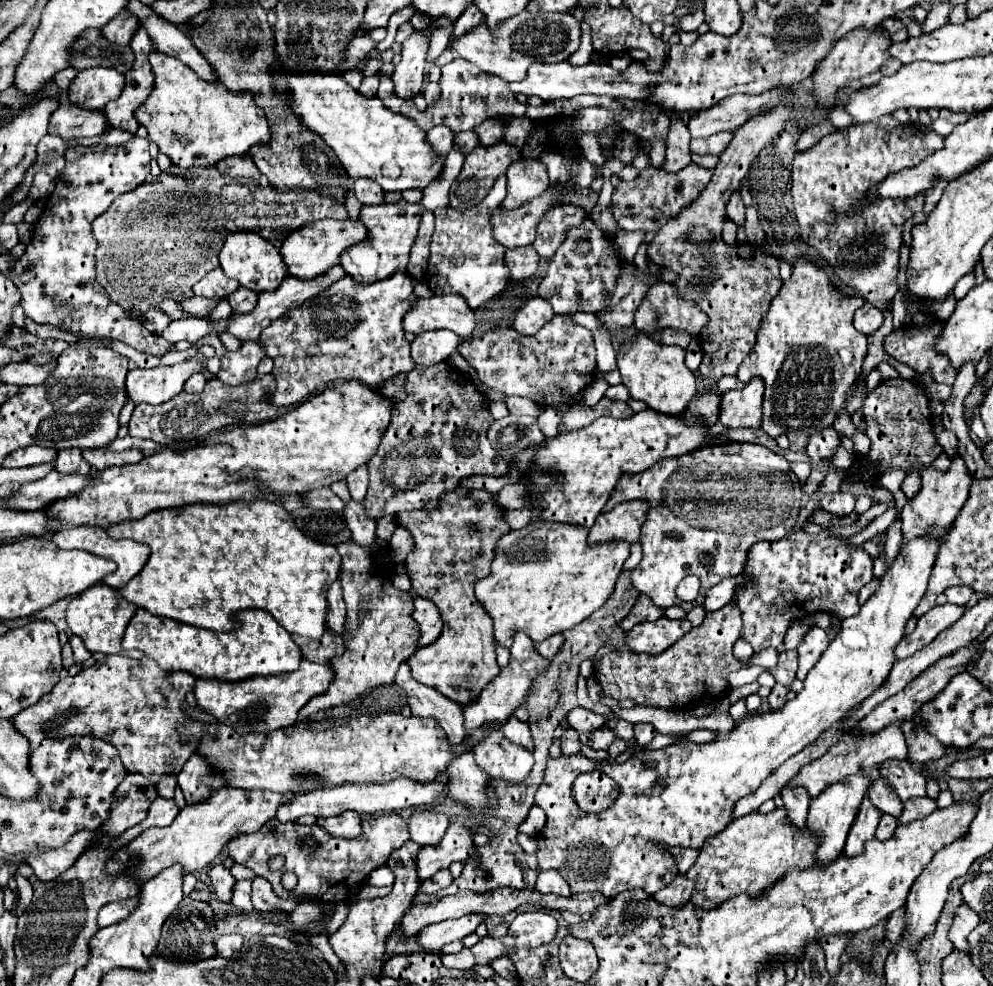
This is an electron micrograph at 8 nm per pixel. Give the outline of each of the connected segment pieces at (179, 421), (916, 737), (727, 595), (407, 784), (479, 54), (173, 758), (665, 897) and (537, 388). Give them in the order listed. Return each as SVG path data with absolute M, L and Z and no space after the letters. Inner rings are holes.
M271 373L269 375L263 375L263 377L257 377L253 379L251 383L243 383L239 387L227 387L225 383L219 383L217 377L211 377L205 385L205 391L199 393L199 395L189 395L185 391L181 391L179 395L175 395L173 399L169 399L167 403L161 403L161 405L149 405L149 403L139 403L135 405L133 409L133 417L129 421L129 435L131 437L141 437L141 439L151 439L163 447L175 447L177 443L181 443L183 439L193 439L193 437L201 437L209 431L217 431L217 429L223 429L223 427L229 427L229 425L259 425L259 423L267 423L271 419L277 417L277 411L279 407L275 405L269 405L269 395L265 395L265 377L273 377Z
M911 721L903 723L903 733L907 737L907 745L909 745L907 759L911 763L935 761L935 759L941 759L947 753L947 747L943 747L943 743L939 743L931 735L927 735L927 731L923 731L923 727L921 729L913 729Z
M723 579L719 585L711 587L705 595L703 609L705 611L717 611L723 605L727 605L733 599L733 591L737 587L737 579Z
M397 779L389 783L363 783L363 785L341 785L341 787L327 787L327 789L315 789L311 793L299 793L291 803L283 803L277 811L277 819L281 823L287 821L297 821L301 815L315 815L315 817L333 817L341 815L345 811L357 811L357 813L389 813L389 811L399 811L405 807L417 807L417 805L427 805L431 803L437 795L447 795L449 785L443 785L439 781L429 781L429 783L417 783L411 779Z
M523 11L521 15L517 15L517 19L509 19L505 27L501 29L495 29L495 31L487 31L487 27L483 27L485 23L481 23L479 27L475 27L473 31L469 31L467 35L459 37L453 45L449 45L441 57L435 59L435 65L437 67L443 67L447 63L451 63L453 59L457 57L463 57L471 63L475 63L479 69L487 71L487 73L493 73L505 81L521 81L525 79L527 75L527 69L533 61L541 61L541 63L559 63L559 61L565 61L569 59L577 49L579 49L579 43L581 43L581 27L579 27L579 21L571 15L571 13L545 13L545 11Z
M109 655L101 661L97 661L93 667L83 669L75 677L65 677L61 679L35 707L23 709L19 715L13 719L13 727L29 739L31 749L37 749L43 739L63 739L63 737L75 737L75 735L91 735L97 739L103 739L117 747L121 761L129 773L141 773L147 777L153 785L161 781L165 775L177 775L181 767L187 763L191 753L195 751L197 741L203 735L203 721L193 721L187 719L185 713L179 709L181 701L185 695L193 689L195 677L187 673L171 673L163 671L153 663L149 657L141 659L129 659L121 655ZM181 735L189 739L189 743L181 743Z
M677 875L673 879L673 883L669 883L665 889L657 891L653 895L653 899L663 903L663 905L667 905L667 907L683 907L689 901L689 897L691 897L693 885L695 883L691 879L687 879L683 875Z
M555 315L537 335L525 337L513 329L495 329L481 339L459 343L459 353L477 371L481 383L503 395L517 395L537 405L557 405L563 409L561 429L579 429L601 415L625 419L633 411L627 403L601 399L595 407L583 407L583 389L595 379L595 345L589 329L571 321L571 315Z

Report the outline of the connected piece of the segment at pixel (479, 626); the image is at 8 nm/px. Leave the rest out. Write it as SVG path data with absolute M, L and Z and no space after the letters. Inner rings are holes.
M469 491L465 497L443 499L441 507L431 513L419 509L397 517L397 523L407 527L415 537L415 549L405 563L413 589L421 597L431 599L445 621L439 639L427 647L419 647L411 659L407 659L407 665L419 683L437 689L461 707L475 703L479 691L499 675L493 623L475 599L473 587L479 577L489 573L495 545L499 537L509 531L501 515L503 511L493 505L491 493ZM471 523L477 523L479 529L473 529Z

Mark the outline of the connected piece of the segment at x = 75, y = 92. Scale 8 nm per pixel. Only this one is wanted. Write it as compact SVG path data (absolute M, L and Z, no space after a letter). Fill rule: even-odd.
M89 67L77 71L69 87L69 99L87 109L101 109L123 91L125 77L115 69Z

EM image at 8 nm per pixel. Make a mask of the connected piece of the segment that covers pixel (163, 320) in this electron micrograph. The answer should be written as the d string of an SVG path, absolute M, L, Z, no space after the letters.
M151 309L151 311L147 311L145 315L143 315L143 319L141 319L141 325L149 331L149 333L155 333L155 335L159 335L169 323L171 323L173 319L165 313L165 311L159 311L159 309Z

